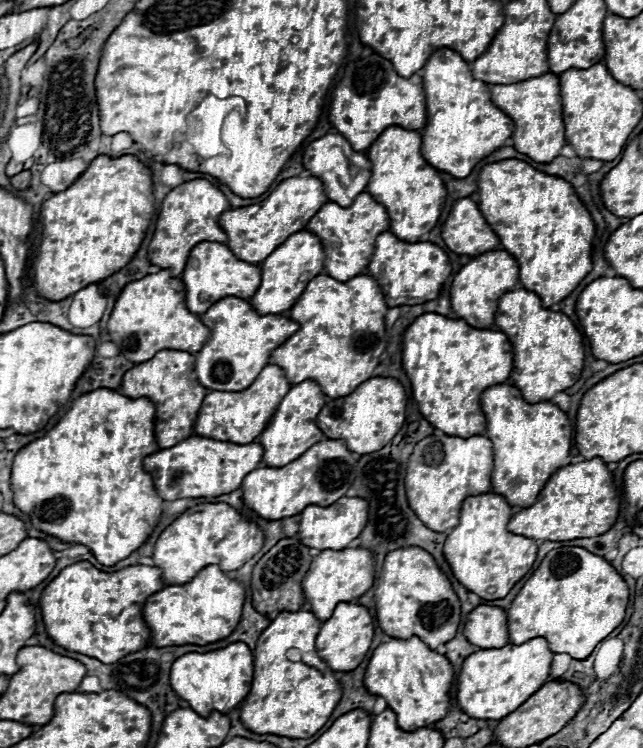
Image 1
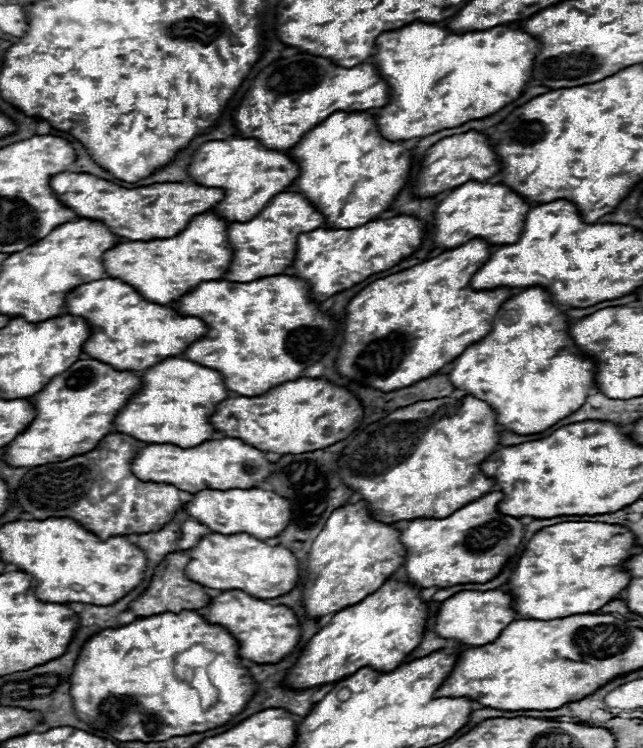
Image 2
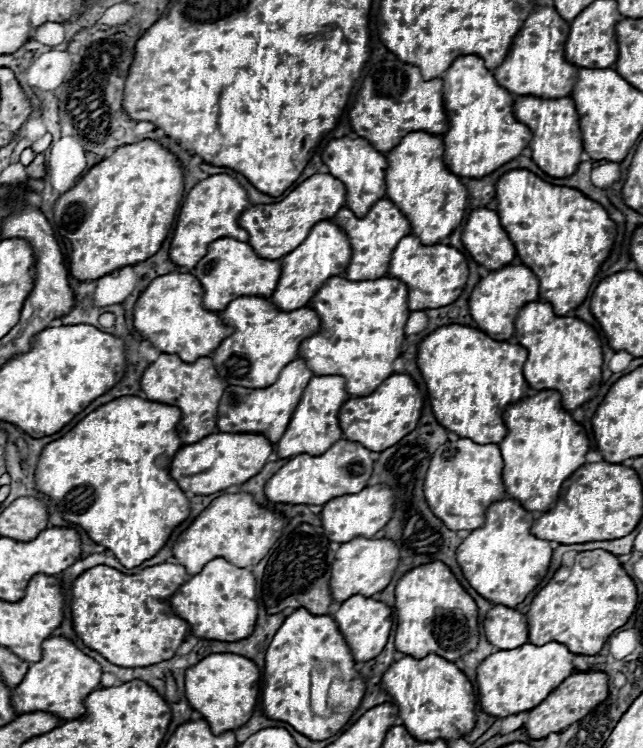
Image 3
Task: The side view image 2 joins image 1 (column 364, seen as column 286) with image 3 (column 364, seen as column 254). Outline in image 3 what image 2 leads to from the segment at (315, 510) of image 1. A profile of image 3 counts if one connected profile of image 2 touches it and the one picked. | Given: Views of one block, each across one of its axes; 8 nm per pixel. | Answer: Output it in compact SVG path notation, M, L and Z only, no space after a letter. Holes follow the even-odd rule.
M370 486L360 490L358 494L344 494L344 496L336 496L330 502L324 504L322 512L320 512L320 520L322 520L322 528L324 528L324 536L330 542L350 542L354 538L372 538L378 530L382 530L388 522L388 518L392 516L392 490L388 490L388 486Z

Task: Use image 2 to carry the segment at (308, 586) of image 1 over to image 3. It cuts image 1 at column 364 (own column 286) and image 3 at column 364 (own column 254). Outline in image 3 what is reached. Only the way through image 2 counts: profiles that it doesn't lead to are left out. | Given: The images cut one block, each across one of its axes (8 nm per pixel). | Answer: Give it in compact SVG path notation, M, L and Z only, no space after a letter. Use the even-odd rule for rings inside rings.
M354 538L352 542L344 542L340 544L340 548L336 550L336 560L332 562L332 570L330 570L330 592L332 598L336 602L344 602L350 596L362 594L362 596L374 596L378 592L382 592L388 582L392 580L392 574L398 566L398 550L396 546L392 546L392 542L388 542L386 538Z

